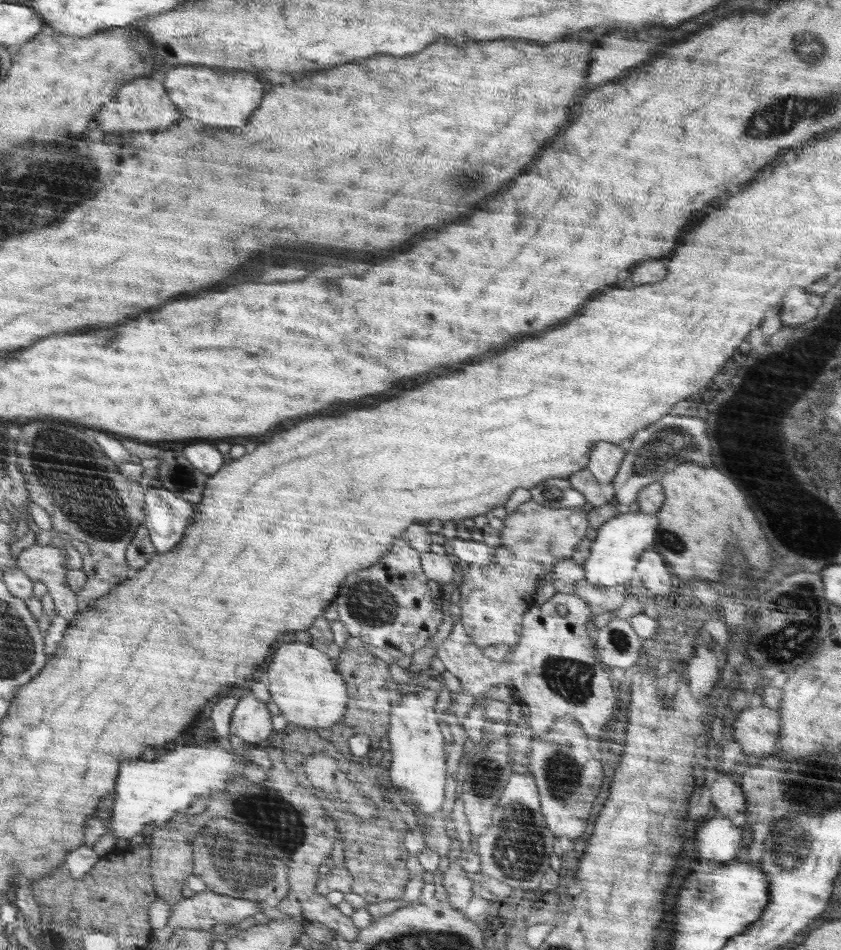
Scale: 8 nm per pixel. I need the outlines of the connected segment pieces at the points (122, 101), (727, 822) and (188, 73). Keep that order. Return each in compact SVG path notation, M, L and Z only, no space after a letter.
M138 78L134 82L128 82L124 90L120 90L118 98L112 100L100 114L96 114L96 122L102 132L116 132L116 130L158 130L158 128L168 128L180 118L180 112L176 106L170 102L164 86L152 78Z
M722 817L714 818L714 820L708 820L702 830L698 830L698 836L696 836L696 842L698 842L698 854L702 858L708 858L708 860L716 860L716 862L728 862L732 860L738 852L746 852L742 850L742 830L732 820Z
M178 66L168 70L164 86L168 86L168 94L172 94L172 102L184 110L184 116L196 118L204 124L218 128L240 128L248 122L250 114L260 106L262 100L262 84L248 72L242 70L224 70L206 68L206 66Z

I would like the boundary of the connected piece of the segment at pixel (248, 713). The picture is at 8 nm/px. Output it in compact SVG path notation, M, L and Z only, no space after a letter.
M249 691L244 692L233 710L229 734L239 736L247 745L258 745L272 732L270 718L264 701Z

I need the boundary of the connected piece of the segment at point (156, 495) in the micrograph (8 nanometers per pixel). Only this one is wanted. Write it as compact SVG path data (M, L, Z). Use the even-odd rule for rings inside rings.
M151 484L147 492L147 521L144 526L148 529L151 543L157 552L168 553L186 537L187 529L194 521L195 508L185 499L176 496L168 488L160 484Z

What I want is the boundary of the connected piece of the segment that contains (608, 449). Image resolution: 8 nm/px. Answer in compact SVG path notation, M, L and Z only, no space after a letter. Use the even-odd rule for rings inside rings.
M600 442L590 452L587 469L599 483L609 483L619 471L626 452L621 445Z

